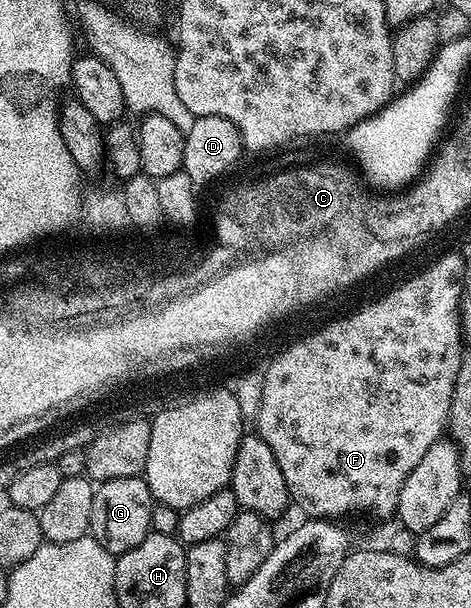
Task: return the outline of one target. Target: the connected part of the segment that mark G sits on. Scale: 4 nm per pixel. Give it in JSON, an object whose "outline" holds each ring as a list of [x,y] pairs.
{"outline":[[[142,475],[104,480],[93,494],[89,535],[97,542],[101,542],[101,546],[105,546],[105,550],[109,550],[111,556],[119,557],[139,546],[152,532],[151,519],[156,503]]]}

